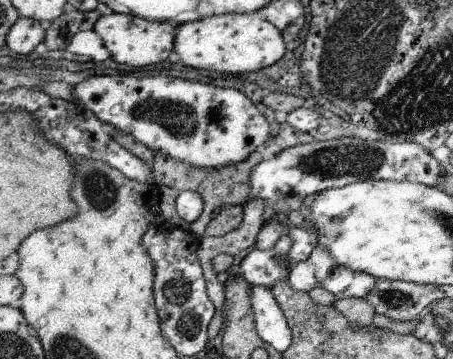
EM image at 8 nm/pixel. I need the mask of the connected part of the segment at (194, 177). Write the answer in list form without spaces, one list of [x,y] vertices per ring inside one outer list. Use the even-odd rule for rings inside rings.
[[[255,151],[243,162],[237,164],[228,164],[223,168],[205,170],[204,168],[195,168],[190,164],[175,160],[173,157],[156,154],[152,173],[153,179],[158,187],[166,186],[174,188],[180,192],[192,190],[203,197],[204,209],[202,215],[189,224],[189,230],[194,232],[200,238],[204,235],[207,223],[214,217],[214,210],[222,210],[227,206],[242,206],[249,199],[251,183],[249,181],[253,169],[264,159],[260,151]]]

